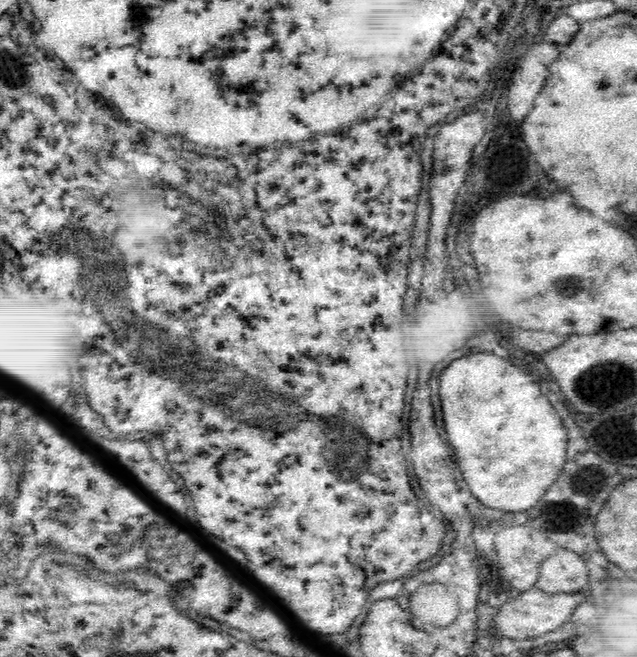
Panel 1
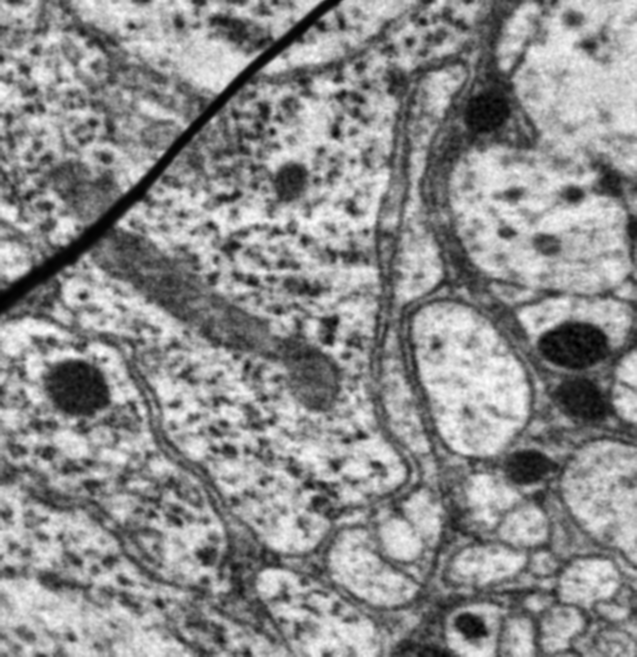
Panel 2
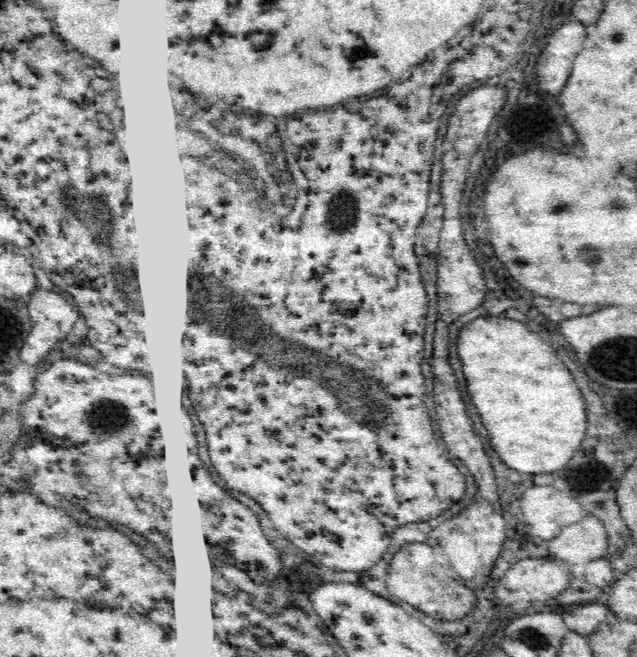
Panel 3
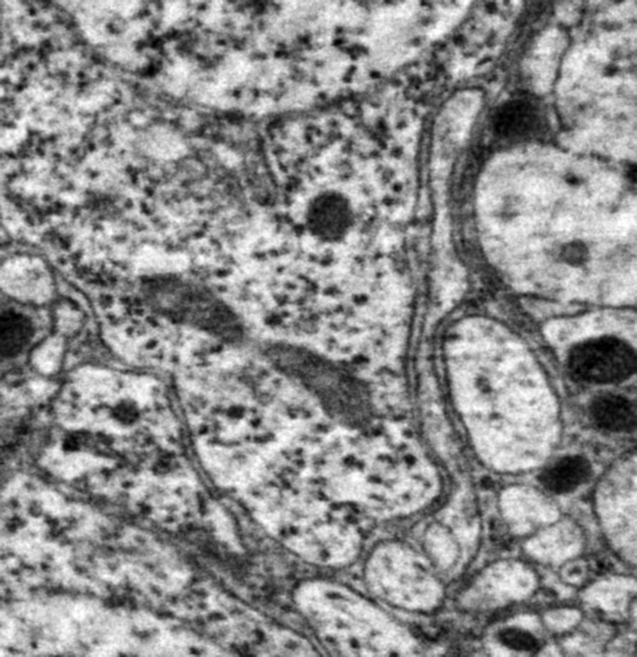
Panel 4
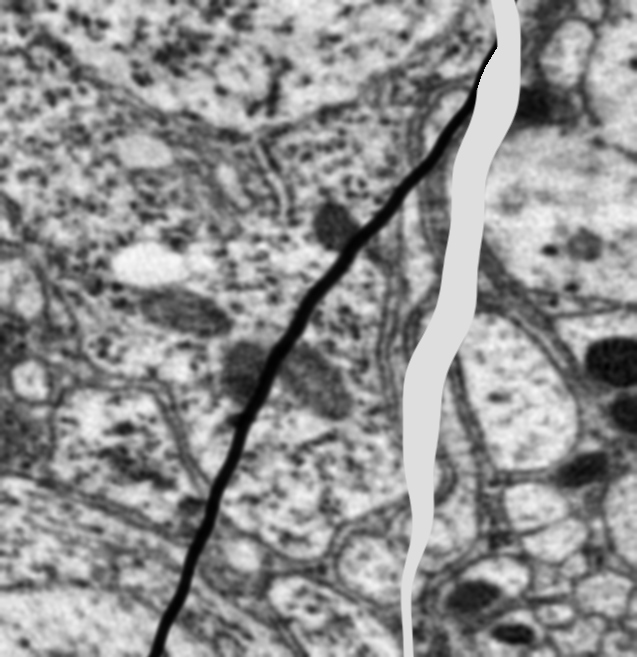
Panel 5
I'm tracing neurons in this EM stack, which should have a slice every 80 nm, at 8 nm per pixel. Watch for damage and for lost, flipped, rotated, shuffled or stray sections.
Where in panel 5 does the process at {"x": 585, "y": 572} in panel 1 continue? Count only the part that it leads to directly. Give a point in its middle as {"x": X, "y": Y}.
{"x": 559, "y": 541}

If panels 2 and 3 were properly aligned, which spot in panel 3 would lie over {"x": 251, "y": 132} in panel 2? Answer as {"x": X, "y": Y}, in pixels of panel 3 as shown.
{"x": 307, "y": 161}

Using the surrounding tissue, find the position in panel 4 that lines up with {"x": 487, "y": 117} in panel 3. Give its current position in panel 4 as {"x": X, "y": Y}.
{"x": 476, "y": 117}

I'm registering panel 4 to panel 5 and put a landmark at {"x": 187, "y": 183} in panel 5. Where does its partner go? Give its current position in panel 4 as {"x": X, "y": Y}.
{"x": 198, "y": 176}

